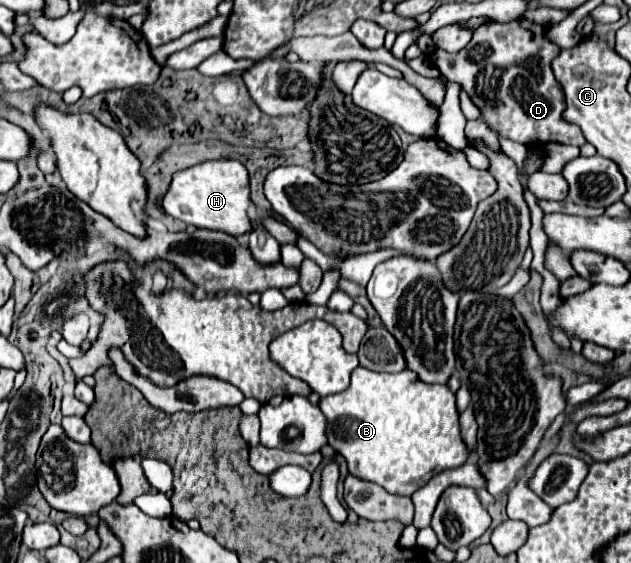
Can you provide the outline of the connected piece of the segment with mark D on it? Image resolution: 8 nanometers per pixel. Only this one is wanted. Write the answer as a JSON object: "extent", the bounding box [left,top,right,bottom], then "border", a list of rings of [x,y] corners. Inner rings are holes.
{"extent":[429,18,585,146],"border":[[[525,18],[507,24],[487,24],[473,32],[471,42],[457,54],[435,50],[429,60],[439,72],[465,88],[469,98],[481,110],[481,118],[501,138],[511,138],[525,146],[559,142],[581,146],[585,142],[579,126],[563,120],[563,90],[553,76],[551,62],[561,48],[545,36],[547,26]],[[499,60],[499,70],[497,70]]]}

